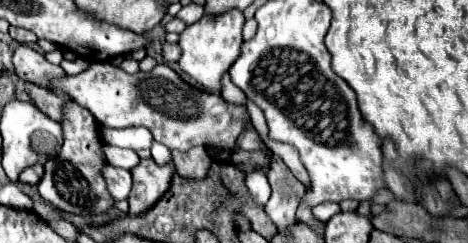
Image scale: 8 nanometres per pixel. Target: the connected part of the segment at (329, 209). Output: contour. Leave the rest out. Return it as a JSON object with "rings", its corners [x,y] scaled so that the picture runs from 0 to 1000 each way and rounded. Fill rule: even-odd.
{"rings":[[[688,835],[688,844],[675,844],[675,852],[667,860],[667,885],[671,885],[675,901],[684,901],[684,909],[697,918],[697,901],[705,901],[709,885],[718,885],[722,868],[726,868],[722,835]]]}

